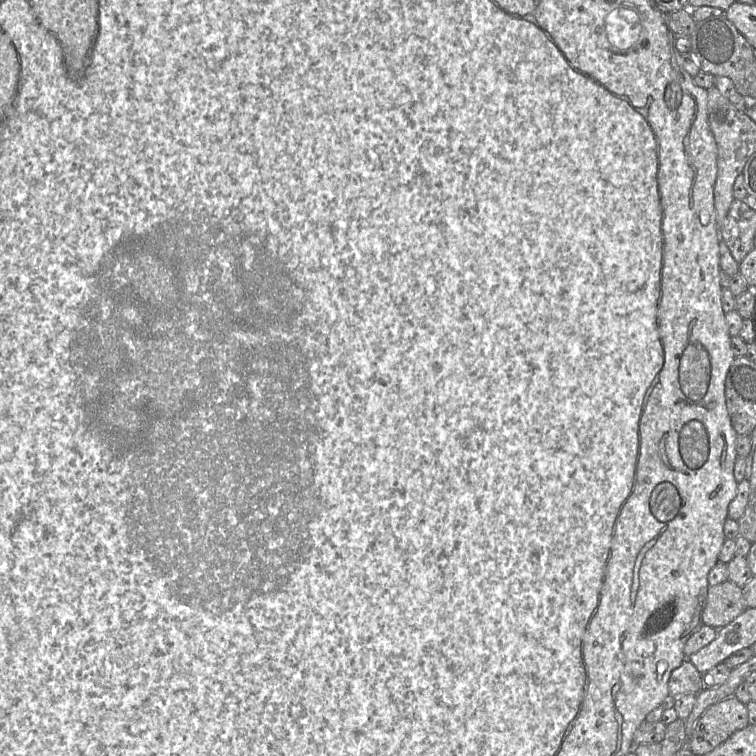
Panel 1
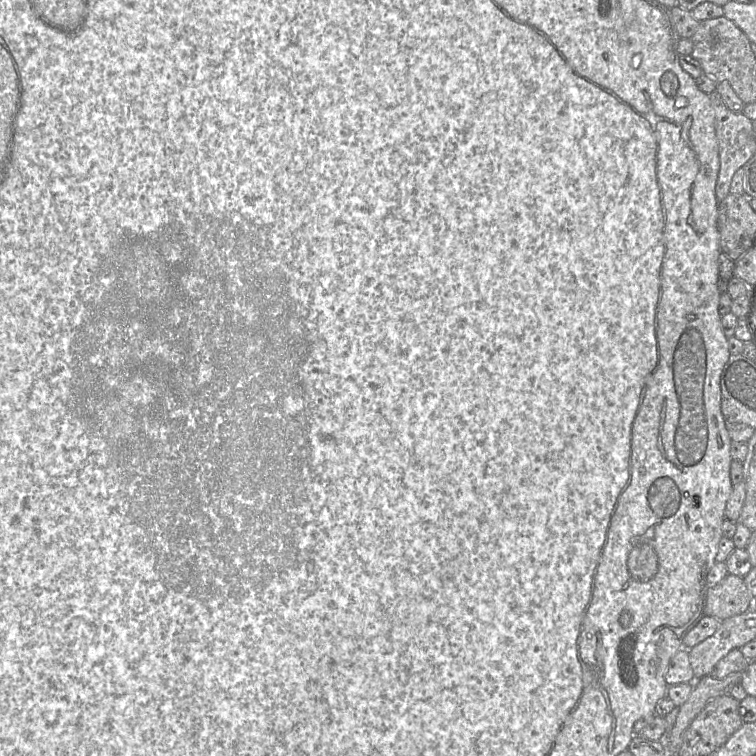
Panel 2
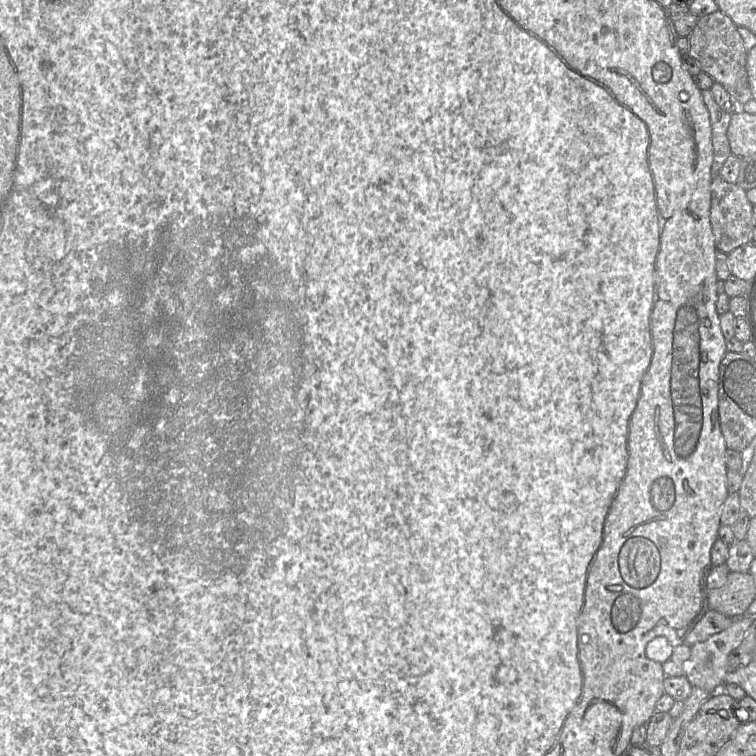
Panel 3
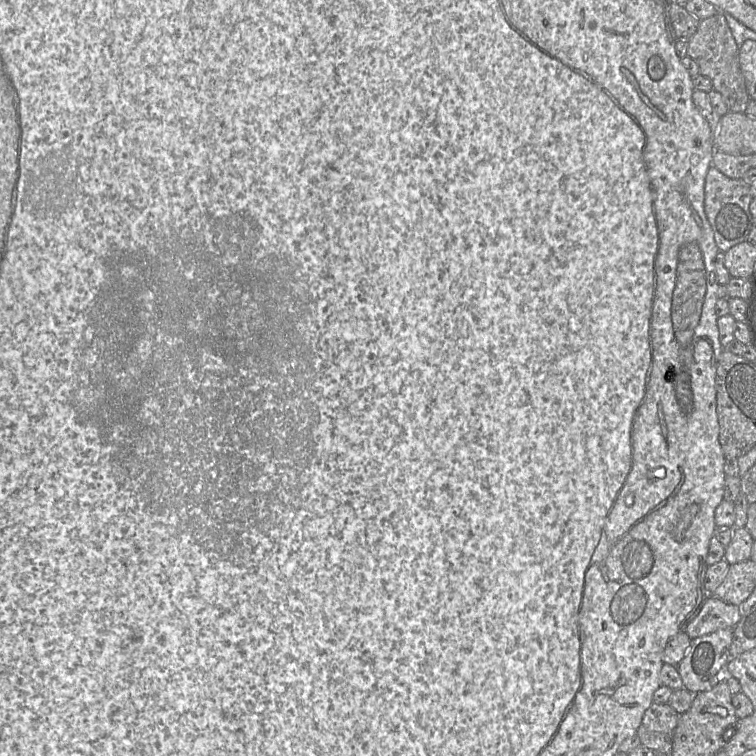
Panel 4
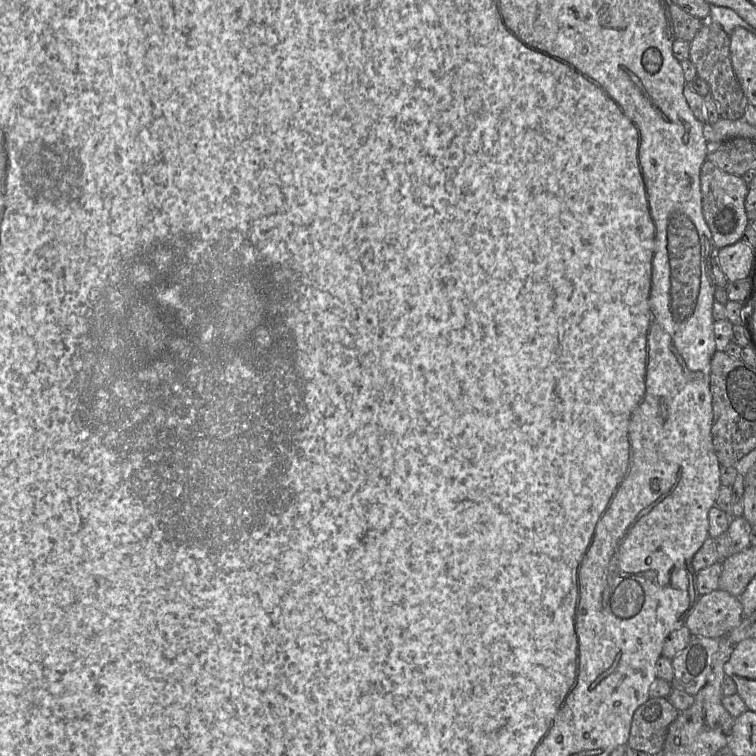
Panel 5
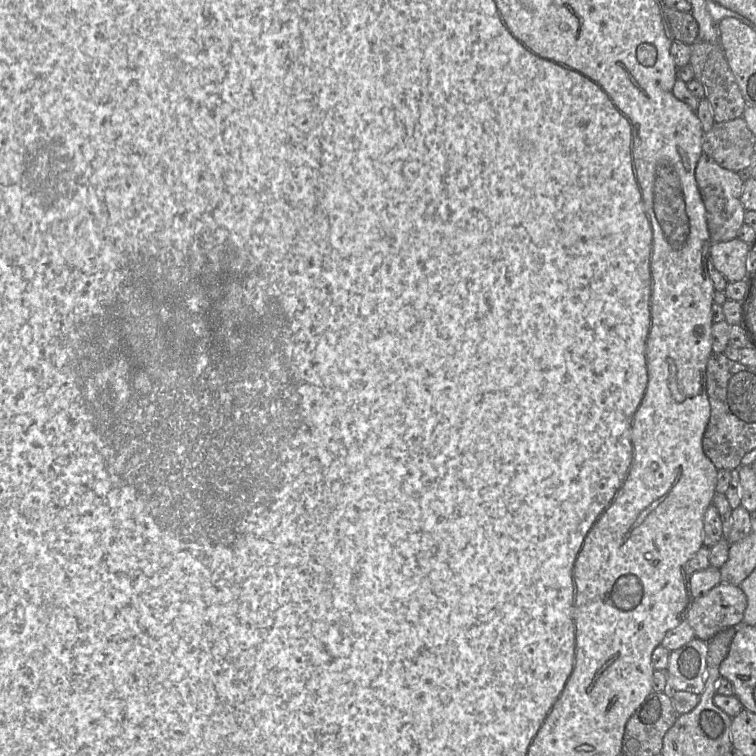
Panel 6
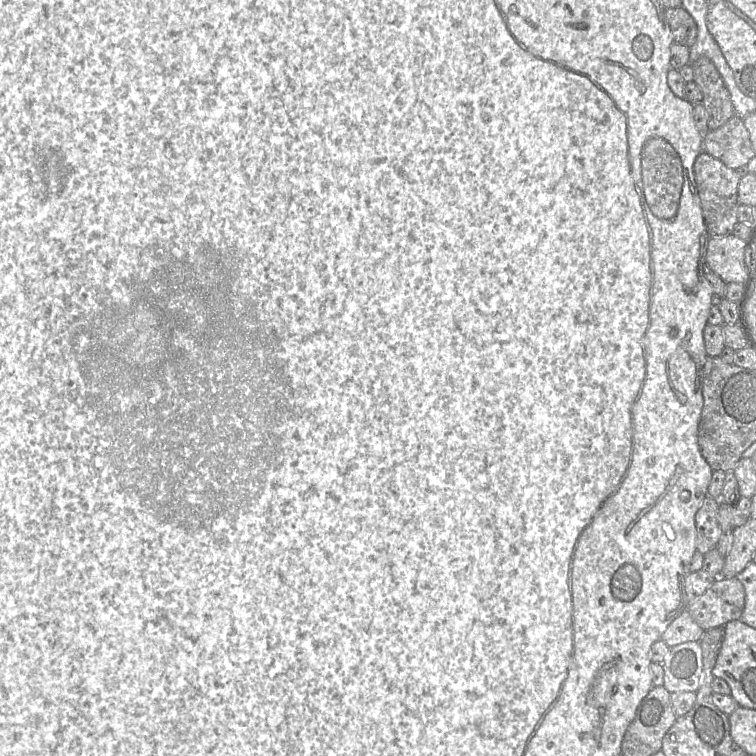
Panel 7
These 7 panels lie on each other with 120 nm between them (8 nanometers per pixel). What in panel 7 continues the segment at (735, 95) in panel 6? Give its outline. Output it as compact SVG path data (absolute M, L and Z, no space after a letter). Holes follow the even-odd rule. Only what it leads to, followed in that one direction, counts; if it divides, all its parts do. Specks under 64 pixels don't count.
M700 57L691 63L693 81L703 94L709 130L717 129L735 115L730 94L713 62Z

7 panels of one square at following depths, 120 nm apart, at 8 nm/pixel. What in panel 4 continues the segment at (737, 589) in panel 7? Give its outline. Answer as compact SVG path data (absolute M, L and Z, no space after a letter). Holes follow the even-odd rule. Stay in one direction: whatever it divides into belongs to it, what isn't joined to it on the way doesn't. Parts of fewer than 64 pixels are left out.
M709 596L698 615L688 624L685 632L690 639L696 639L718 630L733 629L741 618L738 606Z

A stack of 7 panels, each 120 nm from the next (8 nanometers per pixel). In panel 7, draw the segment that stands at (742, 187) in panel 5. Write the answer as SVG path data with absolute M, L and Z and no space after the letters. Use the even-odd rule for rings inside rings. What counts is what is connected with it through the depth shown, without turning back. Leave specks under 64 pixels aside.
M703 151L696 157L693 172L709 236L730 235L738 223L738 185L742 177L739 177L734 169L727 167L720 160Z

